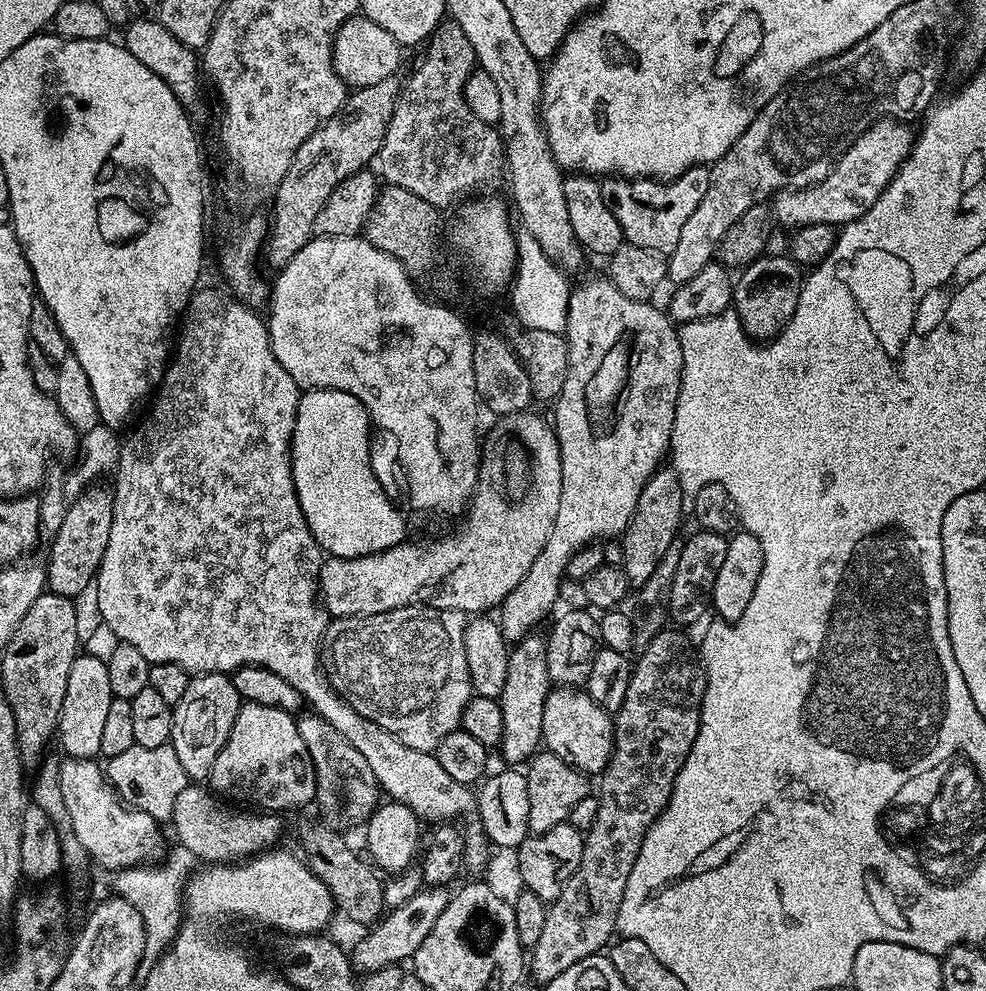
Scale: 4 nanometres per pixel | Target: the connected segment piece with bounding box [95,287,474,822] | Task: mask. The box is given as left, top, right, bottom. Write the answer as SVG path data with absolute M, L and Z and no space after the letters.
M204 288L192 293L192 297L188 300L188 307L184 309L182 313L182 325L184 329L180 332L180 341L175 341L174 344L174 359L169 363L168 367L164 369L164 379L160 381L155 393L154 399L151 401L152 409L148 412L148 417L141 422L136 428L136 433L132 437L125 439L120 446L120 457L117 461L114 469L114 476L116 476L116 488L112 492L112 521L110 522L110 542L106 542L106 554L102 554L102 562L100 563L100 569L96 572L95 582L98 588L98 607L101 611L101 618L103 624L110 626L110 630L114 630L116 637L120 639L122 644L129 644L134 646L142 654L142 658L146 658L148 663L161 664L162 662L174 662L178 666L182 666L189 674L203 674L205 672L222 672L225 674L231 674L236 669L241 668L243 664L253 664L259 668L265 668L266 670L274 670L274 674L278 674L278 678L286 678L286 682L290 682L290 686L294 686L298 690L301 699L308 705L312 704L311 711L315 715L321 716L326 722L330 722L330 726L334 726L334 730L342 730L342 734L346 734L346 739L350 742L354 742L354 746L362 753L362 758L366 758L366 762L370 762L370 770L374 770L374 778L376 779L379 791L384 792L385 797L391 798L398 803L404 803L419 817L421 821L427 822L452 822L457 818L455 816L464 816L469 811L470 813L474 808L474 792L469 785L462 782L454 782L454 778L450 778L450 774L446 774L446 770L442 770L442 766L438 766L435 755L431 751L423 752L422 750L410 749L408 746L403 745L402 742L392 733L388 733L386 730L377 726L374 722L368 718L364 718L362 714L358 714L357 710L354 710L349 706L347 701L339 695L332 688L328 682L328 675L324 673L324 666L322 663L322 637L324 629L328 627L330 620L326 615L323 607L318 603L318 577L320 575L320 566L322 563L322 553L318 542L314 538L314 534L310 530L310 526L306 522L306 518L302 514L302 506L298 502L296 497L296 487L294 486L294 478L292 477L292 431L294 430L294 422L296 421L296 411L300 405L300 397L302 390L294 382L294 378L290 378L290 374L286 374L286 370L282 370L282 362L278 362L278 358L274 358L272 353L272 347L270 346L270 338L268 337L268 325L262 319L259 311L253 310L248 307L247 304L236 299L235 296L229 294L227 291L219 292L216 288Z

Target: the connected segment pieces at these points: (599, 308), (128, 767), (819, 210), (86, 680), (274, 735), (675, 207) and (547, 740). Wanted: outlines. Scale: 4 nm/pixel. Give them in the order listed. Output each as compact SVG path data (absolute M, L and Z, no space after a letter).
M607 275L592 276L589 280L584 280L580 285L573 287L569 294L568 313L566 314L566 324L563 335L568 341L568 369L566 378L559 396L555 397L556 420L554 419L554 431L556 437L560 439L560 457L562 458L562 498L558 502L558 515L554 518L554 530L550 530L550 538L546 538L546 546L542 546L542 551L538 558L534 558L534 563L530 565L530 570L526 570L526 578L506 594L503 604L498 609L498 623L504 639L515 642L528 635L537 627L536 623L551 610L560 600L560 582L565 579L570 558L579 548L593 542L603 541L605 538L619 537L628 528L630 518L636 509L636 503L640 497L640 492L646 486L646 482L652 477L656 469L661 467L663 458L669 451L672 442L672 427L674 426L674 410L676 409L676 399L680 393L680 379L682 378L682 346L680 345L680 334L677 325L663 311L655 308L655 303L646 300L635 300L626 298L618 286L614 286Z
M171 743L162 746L138 746L132 744L130 750L111 757L106 764L108 783L116 789L121 800L137 812L145 812L157 822L168 822L172 819L175 799L190 784L178 754L174 754Z
M896 118L876 121L840 155L826 178L808 188L786 188L775 193L770 204L775 223L785 224L788 230L812 223L843 226L866 214L912 148L914 132L904 124Z
M78 654L74 658L74 666L70 666L70 678L66 681L66 698L62 698L62 714L60 715L60 726L58 729L58 744L64 747L65 757L73 756L90 760L100 756L102 746L102 729L105 719L110 711L110 702L114 699L110 690L110 670L108 661L102 658L94 658L87 654Z
M241 703L238 718L234 718L234 730L230 730L226 746L222 746L222 750L218 750L218 758L214 758L210 788L221 797L229 796L232 800L241 800L244 806L255 806L273 814L283 813L283 808L311 805L316 798L316 771L306 750L306 742L302 742L302 734L298 734L296 716L274 706Z
M704 166L688 168L681 176L673 176L671 180L625 178L617 175L600 180L602 198L606 206L610 206L610 214L614 214L618 226L622 226L625 241L665 254L678 246L682 226L686 226L686 218L694 214L698 202L702 202L706 186L710 186L710 171Z
M556 686L549 691L542 710L542 744L579 772L599 774L612 756L613 723L610 713L591 700L587 691L576 686Z

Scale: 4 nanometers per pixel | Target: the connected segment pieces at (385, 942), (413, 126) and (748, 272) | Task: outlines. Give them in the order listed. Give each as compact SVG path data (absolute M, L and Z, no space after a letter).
M424 886L414 894L414 898L410 898L402 906L391 909L375 927L365 931L368 933L357 942L356 949L351 949L350 959L353 965L361 973L367 974L374 970L382 970L391 964L399 965L401 962L411 961L418 946L422 946L422 941L426 939L426 934L434 930L434 922L438 922L438 914L446 910L450 899L448 890L444 886Z
M450 18L445 19L432 33L424 50L424 57L417 62L408 81L403 81L396 98L394 114L390 114L390 126L386 126L386 138L380 148L378 172L388 184L402 186L402 190L410 190L410 194L418 194L418 198L430 202L438 210L444 210L451 204L459 205L468 198L463 196L471 192L484 194L492 190L496 179L502 176L506 168L504 137L493 125L482 122L482 118L470 110L464 97L466 82L470 74L477 71L478 65L474 46L470 46L470 38L462 34L462 26Z
M765 254L759 256L753 264L747 264L735 277L732 289L732 304L745 334L760 342L777 336L786 326L786 322L790 322L798 306L801 283L802 268L788 254Z

